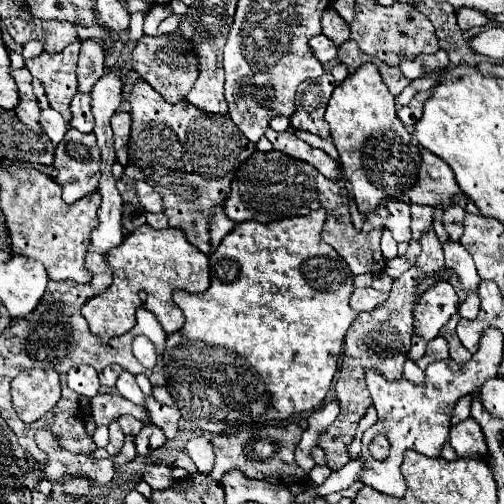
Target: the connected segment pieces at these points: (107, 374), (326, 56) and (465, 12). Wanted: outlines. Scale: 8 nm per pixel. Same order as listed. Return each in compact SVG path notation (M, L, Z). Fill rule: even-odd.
M112 365L112 367L106 367L104 371L100 371L100 383L104 385L104 387L114 387L114 383L116 383L116 377L120 375L120 367L118 365Z
M314 35L310 37L310 49L314 51L314 57L320 61L320 63L328 63L336 57L336 45L326 37L326 35Z
M458 9L456 11L456 19L458 19L458 25L460 29L470 29L470 27L482 27L488 23L488 17L476 9Z

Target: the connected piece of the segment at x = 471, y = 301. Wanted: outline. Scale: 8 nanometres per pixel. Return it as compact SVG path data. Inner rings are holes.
M470 293L462 303L460 303L460 315L464 319L476 319L478 313L480 313L480 299L476 293Z

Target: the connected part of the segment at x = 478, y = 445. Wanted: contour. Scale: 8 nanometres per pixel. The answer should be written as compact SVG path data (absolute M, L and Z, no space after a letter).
M466 419L450 429L450 445L462 459L484 459L488 453L482 429L474 419Z

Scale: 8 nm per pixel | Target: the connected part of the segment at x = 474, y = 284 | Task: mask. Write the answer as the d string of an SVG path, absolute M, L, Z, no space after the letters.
M446 241L442 245L442 249L444 249L444 255L446 255L446 267L452 269L458 275L462 287L468 293L476 291L482 279L476 273L476 267L474 267L474 261L472 261L470 253L460 243L454 243L454 241Z

